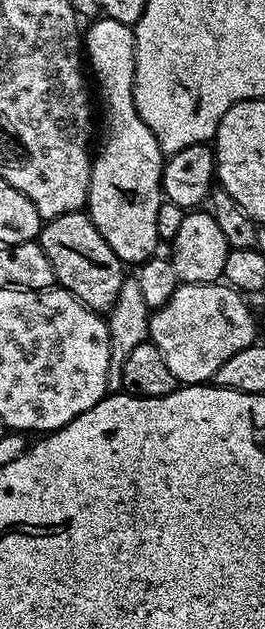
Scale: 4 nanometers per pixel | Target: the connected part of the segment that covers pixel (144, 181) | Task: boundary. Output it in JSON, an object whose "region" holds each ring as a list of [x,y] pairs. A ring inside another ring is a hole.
{"region":[[[97,18],[83,32],[83,52],[91,69],[92,79],[101,87],[99,104],[105,107],[105,141],[101,149],[96,149],[89,183],[89,202],[87,213],[98,228],[99,234],[106,239],[108,246],[115,252],[125,266],[140,266],[155,256],[159,247],[155,218],[159,218],[159,206],[163,203],[161,191],[161,173],[163,171],[163,153],[155,134],[139,118],[139,110],[135,110],[133,83],[135,82],[135,38],[134,29],[123,22],[115,22],[108,18]]]}

